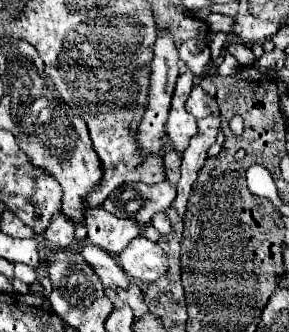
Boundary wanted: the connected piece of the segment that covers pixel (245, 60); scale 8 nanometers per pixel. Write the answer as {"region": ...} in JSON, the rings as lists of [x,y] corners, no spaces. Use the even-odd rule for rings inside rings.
{"region":[[[232,42],[228,48],[226,48],[228,54],[232,54],[238,64],[244,68],[244,66],[252,66],[254,64],[254,54],[252,50],[246,46],[246,44],[240,44],[240,42]]]}

